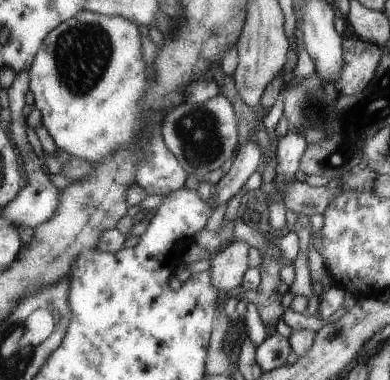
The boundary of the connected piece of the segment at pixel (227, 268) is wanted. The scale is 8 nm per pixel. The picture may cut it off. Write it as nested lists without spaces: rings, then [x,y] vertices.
[[[234,240],[225,248],[211,254],[208,269],[213,278],[213,286],[217,287],[219,292],[229,292],[240,284],[243,273],[248,269],[247,250],[247,243]]]

